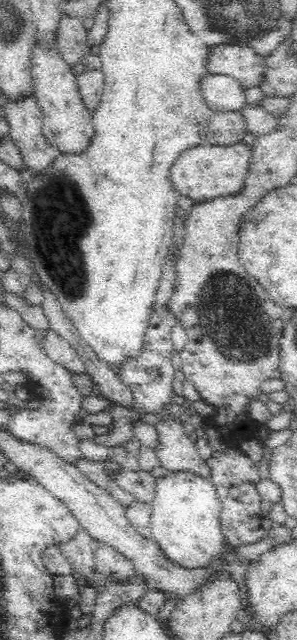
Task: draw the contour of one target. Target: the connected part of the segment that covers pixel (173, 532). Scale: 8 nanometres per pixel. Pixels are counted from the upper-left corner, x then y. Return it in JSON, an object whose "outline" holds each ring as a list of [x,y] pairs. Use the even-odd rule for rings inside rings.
{"outline":[[[179,469],[156,479],[155,495],[149,506],[152,537],[166,556],[176,564],[187,568],[205,568],[214,558],[228,553],[232,549],[221,530],[222,501],[218,498],[216,486],[201,474],[187,469]]]}

